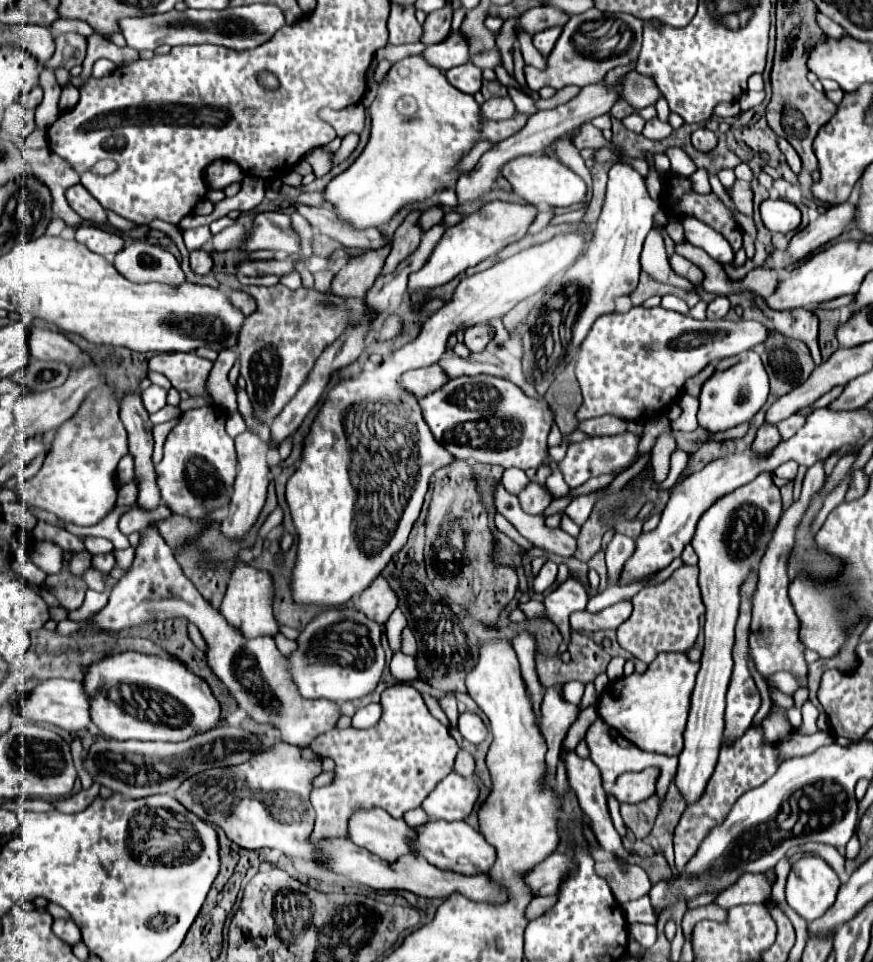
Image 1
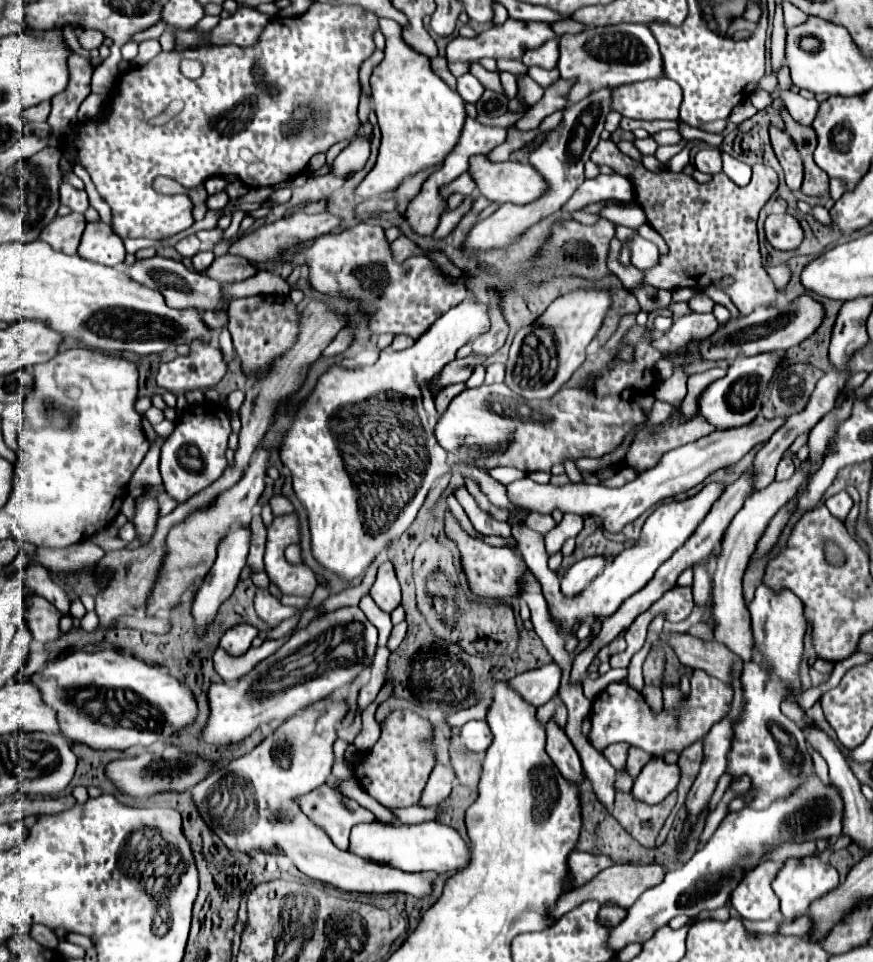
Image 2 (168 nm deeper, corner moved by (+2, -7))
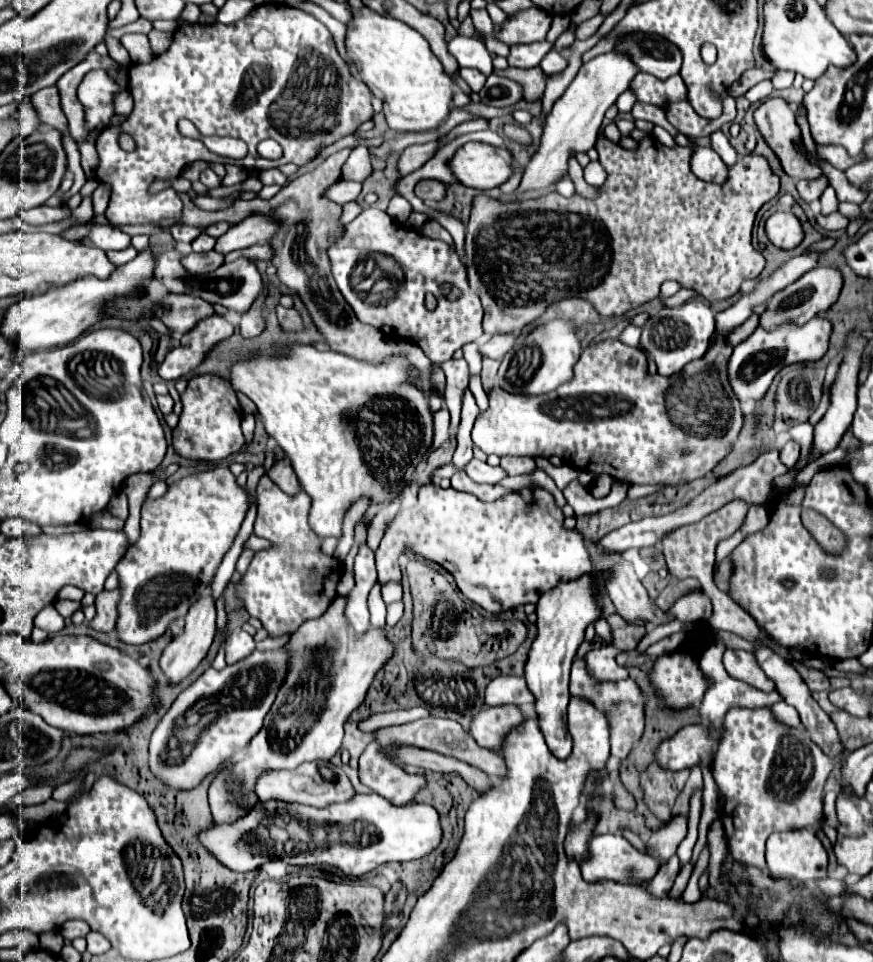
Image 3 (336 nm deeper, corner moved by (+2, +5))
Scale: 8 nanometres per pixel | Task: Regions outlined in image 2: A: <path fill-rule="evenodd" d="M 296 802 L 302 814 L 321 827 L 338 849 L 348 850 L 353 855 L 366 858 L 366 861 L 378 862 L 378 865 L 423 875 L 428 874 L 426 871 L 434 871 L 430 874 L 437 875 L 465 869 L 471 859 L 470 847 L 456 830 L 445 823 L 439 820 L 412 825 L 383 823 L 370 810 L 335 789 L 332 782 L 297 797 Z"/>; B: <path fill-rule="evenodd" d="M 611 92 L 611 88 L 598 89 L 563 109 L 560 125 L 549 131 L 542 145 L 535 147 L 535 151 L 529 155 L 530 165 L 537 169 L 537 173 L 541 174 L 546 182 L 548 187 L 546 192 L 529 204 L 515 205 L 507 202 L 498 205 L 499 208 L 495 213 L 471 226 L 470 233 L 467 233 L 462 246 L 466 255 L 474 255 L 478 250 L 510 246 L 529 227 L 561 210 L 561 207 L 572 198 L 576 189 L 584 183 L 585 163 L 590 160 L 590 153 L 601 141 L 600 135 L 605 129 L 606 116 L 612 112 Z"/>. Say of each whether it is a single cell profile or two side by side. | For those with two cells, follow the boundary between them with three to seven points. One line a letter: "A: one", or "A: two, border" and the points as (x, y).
A: two, border (375, 818), (369, 822), (358, 822), (350, 830), (347, 849)
B: one

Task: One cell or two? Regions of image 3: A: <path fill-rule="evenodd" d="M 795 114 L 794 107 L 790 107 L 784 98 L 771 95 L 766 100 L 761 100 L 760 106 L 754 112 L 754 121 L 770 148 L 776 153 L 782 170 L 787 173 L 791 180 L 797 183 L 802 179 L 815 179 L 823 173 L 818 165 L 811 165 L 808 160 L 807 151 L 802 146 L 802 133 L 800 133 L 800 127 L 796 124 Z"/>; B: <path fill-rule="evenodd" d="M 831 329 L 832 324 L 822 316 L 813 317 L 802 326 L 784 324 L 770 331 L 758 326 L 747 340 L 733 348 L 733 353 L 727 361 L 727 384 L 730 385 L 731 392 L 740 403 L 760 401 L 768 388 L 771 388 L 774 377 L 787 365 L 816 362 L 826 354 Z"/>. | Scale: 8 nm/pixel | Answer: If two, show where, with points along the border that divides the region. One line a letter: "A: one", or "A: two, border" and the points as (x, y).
A: one
B: one

